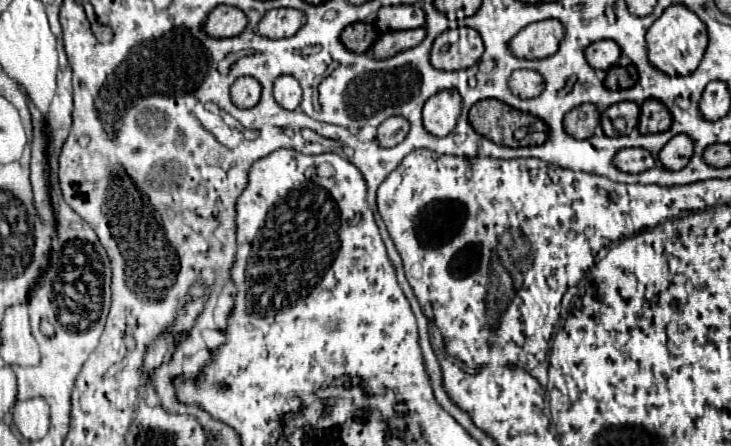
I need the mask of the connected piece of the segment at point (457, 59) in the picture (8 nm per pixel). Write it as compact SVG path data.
M466 27L460 31L458 49L452 49L452 51L448 49L446 53L440 53L434 45L430 53L430 61L436 69L446 69L446 71L466 69L466 67L476 65L482 53L484 53L484 43L482 43L480 33L476 29Z

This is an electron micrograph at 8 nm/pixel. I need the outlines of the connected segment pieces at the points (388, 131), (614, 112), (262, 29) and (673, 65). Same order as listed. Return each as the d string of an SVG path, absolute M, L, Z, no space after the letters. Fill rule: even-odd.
M392 115L378 127L376 139L382 147L394 147L400 141L404 141L408 131L410 131L410 123L406 123L406 119L402 119L400 115Z
M620 101L620 103L614 103L612 107L608 107L604 113L602 113L602 119L600 119L600 125L604 129L604 133L608 137L616 137L616 135L624 135L624 133L630 133L634 127L638 127L638 119L640 119L640 105L634 103L634 101ZM614 119L624 119L626 123L626 129L624 131L618 131L612 123Z
M270 9L258 23L258 33L270 39L292 37L304 23L304 13L298 9Z
M670 5L648 29L646 43L648 59L658 71L666 75L688 75L704 57L704 51L708 47L708 31L704 21L686 5Z

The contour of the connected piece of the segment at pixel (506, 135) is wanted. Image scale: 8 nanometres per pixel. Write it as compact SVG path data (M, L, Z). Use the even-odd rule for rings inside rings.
M484 99L478 101L470 109L470 125L484 135L486 139L494 141L496 145L506 147L524 147L524 145L542 145L550 137L548 125L530 113L512 109L510 105L498 99ZM516 129L526 129L526 137L522 141L514 141L512 133Z

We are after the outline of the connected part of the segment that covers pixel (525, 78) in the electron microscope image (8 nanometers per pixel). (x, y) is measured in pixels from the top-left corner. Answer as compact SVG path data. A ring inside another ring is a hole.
M518 69L510 77L510 89L520 99L532 99L538 97L544 91L544 79L538 71L532 69Z

